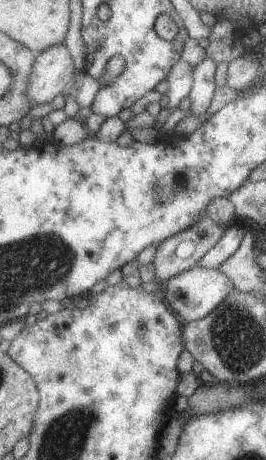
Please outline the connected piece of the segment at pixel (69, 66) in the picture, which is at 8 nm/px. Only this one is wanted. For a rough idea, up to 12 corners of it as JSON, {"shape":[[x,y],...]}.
{"shape":[[66,45],[38,55],[27,90],[34,106],[75,85]]}

